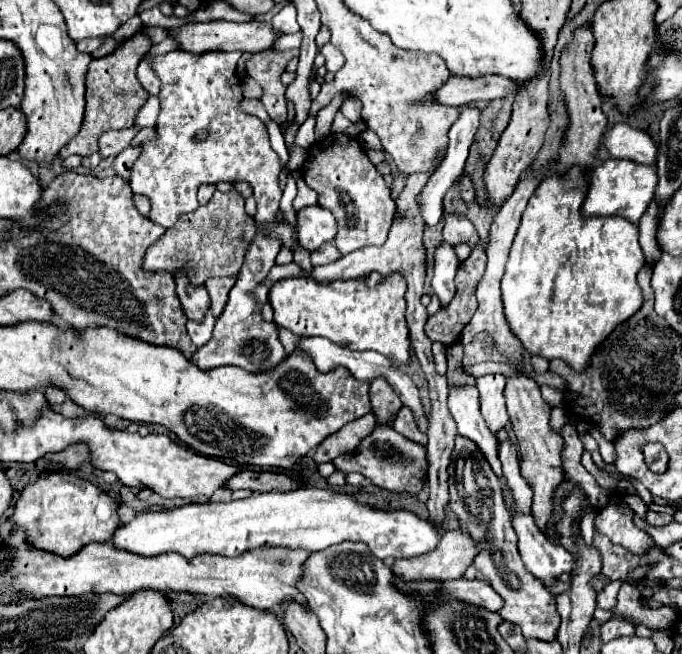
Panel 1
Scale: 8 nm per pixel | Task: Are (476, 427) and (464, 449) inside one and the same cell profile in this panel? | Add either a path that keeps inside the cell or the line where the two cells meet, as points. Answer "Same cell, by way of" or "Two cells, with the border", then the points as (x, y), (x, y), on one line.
Two cells, with the border (458, 434), (474, 441), (481, 448), (486, 460), (491, 464), (493, 471), (501, 480), (505, 503), (510, 505)

